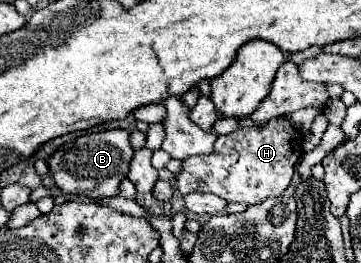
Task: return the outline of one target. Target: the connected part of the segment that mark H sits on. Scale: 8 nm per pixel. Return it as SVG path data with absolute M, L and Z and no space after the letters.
M248 117L238 119L240 127L228 135L220 135L210 155L198 155L182 161L182 171L174 175L176 189L182 195L200 191L212 193L228 203L256 205L268 197L280 197L290 185L294 167L302 157L302 131L292 127L290 119L276 117L266 125L254 125Z

